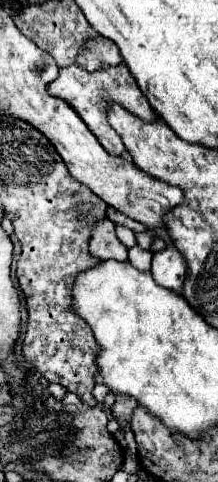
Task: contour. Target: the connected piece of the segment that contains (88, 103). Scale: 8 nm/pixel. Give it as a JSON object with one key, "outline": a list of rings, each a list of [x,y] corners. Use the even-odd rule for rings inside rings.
{"outline":[[[124,63],[120,67],[108,67],[104,71],[94,71],[94,73],[88,73],[82,67],[78,67],[78,65],[64,67],[64,69],[60,69],[58,79],[50,83],[48,93],[68,101],[74,107],[74,111],[82,117],[82,121],[88,125],[88,129],[94,131],[96,139],[102,143],[102,147],[110,155],[122,155],[122,139],[116,135],[116,131],[110,127],[108,119],[106,119],[106,111],[108,111],[110,103],[122,105],[126,111],[130,111],[132,115],[140,117],[142,121],[154,121],[156,119],[156,113],[148,105],[146,97],[138,89],[134,77],[130,75],[130,71],[128,71],[128,67]]]}

